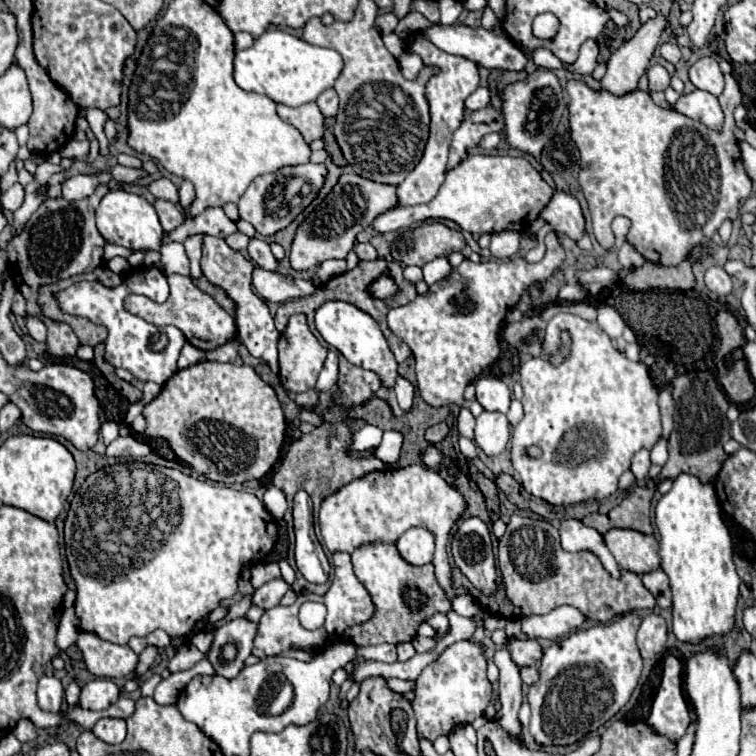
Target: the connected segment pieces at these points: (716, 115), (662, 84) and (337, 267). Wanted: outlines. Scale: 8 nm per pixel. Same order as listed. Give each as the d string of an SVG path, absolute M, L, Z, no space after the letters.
M695 89L691 93L685 93L675 103L675 109L695 121L705 123L709 129L721 129L723 125L723 111L719 107L719 101L715 95Z
M651 65L647 69L647 77L649 77L649 87L653 91L665 91L669 87L669 83L671 83L671 75L661 65Z
M327 259L319 265L319 271L313 275L313 281L315 283L327 283L331 277L343 273L345 265L347 265L345 259Z

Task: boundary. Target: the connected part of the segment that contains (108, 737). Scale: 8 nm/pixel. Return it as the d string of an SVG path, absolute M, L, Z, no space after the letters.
M105 717L105 719L99 719L93 727L93 733L105 741L105 743L121 743L125 739L125 721L123 719L111 719L111 717Z

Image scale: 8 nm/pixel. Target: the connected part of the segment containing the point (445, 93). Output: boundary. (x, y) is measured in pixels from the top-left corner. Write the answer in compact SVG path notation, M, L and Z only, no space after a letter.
M421 31L419 33L411 33L407 39L411 39L407 43L407 49L411 53L417 53L423 59L425 65L437 67L439 73L431 75L427 85L425 85L425 97L429 101L429 113L431 113L429 141L425 145L425 153L421 157L421 161L417 163L417 167L405 177L405 181L401 185L397 185L397 199L399 199L397 207L415 205L417 199L421 199L421 203L427 203L427 201L431 201L435 197L435 193L439 191L439 185L443 183L443 177L445 177L447 155L449 155L449 145L451 145L453 131L463 121L463 111L465 111L463 103L479 87L479 71L477 71L477 65L473 61L437 49Z

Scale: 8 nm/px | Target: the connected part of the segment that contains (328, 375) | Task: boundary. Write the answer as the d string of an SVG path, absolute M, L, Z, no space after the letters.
M329 351L327 359L325 359L325 365L323 365L323 371L319 373L319 379L317 379L317 385L315 385L315 391L317 393L327 393L331 391L335 385L337 385L337 353L335 351Z

